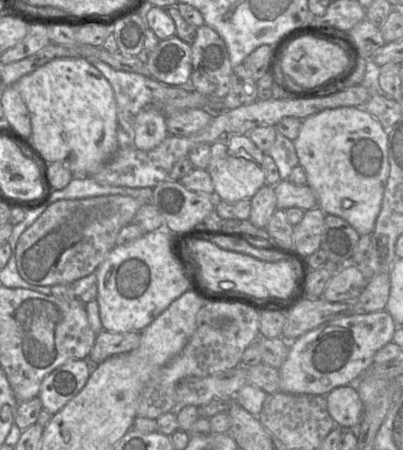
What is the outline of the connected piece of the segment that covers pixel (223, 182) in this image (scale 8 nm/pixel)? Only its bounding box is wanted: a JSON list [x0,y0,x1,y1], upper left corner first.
[207,134,266,204]

